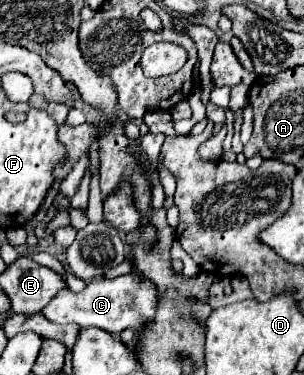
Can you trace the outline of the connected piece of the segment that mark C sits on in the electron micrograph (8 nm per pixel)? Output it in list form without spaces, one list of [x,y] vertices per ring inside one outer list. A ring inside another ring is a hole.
[[[135,273],[115,277],[115,279],[95,279],[81,293],[71,291],[69,287],[61,289],[47,307],[41,311],[53,323],[77,323],[79,327],[101,327],[113,335],[119,335],[123,329],[139,329],[145,323],[153,321],[157,311],[157,289],[147,279],[141,279]]]

